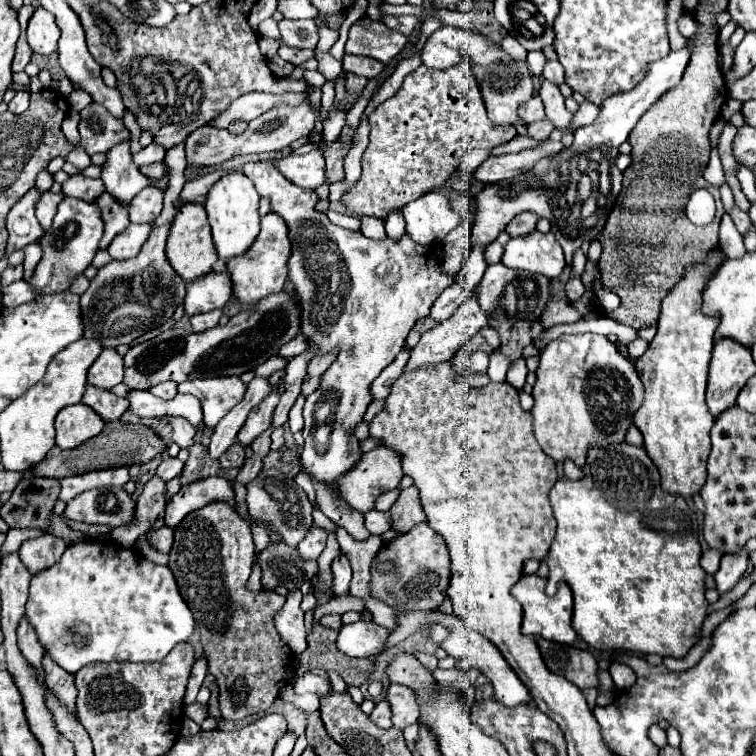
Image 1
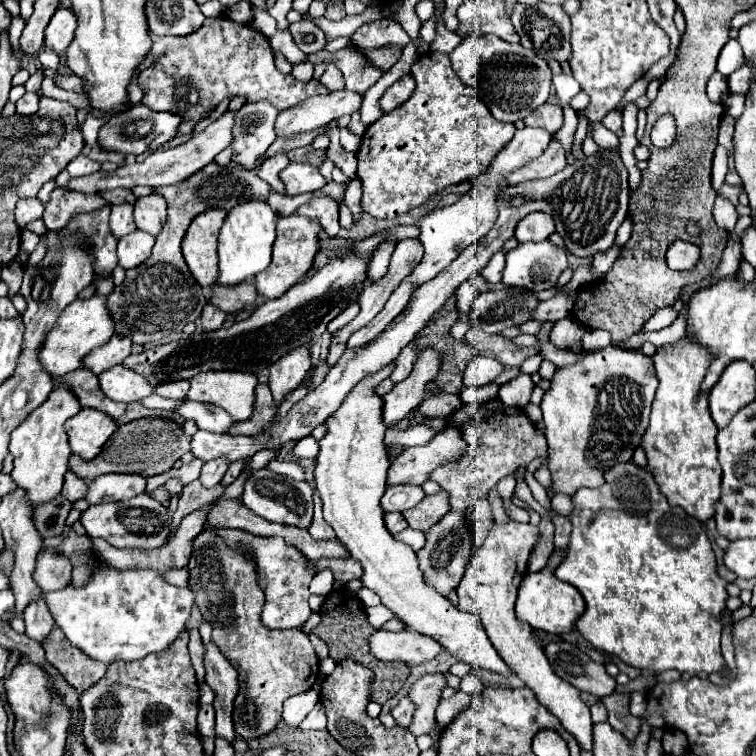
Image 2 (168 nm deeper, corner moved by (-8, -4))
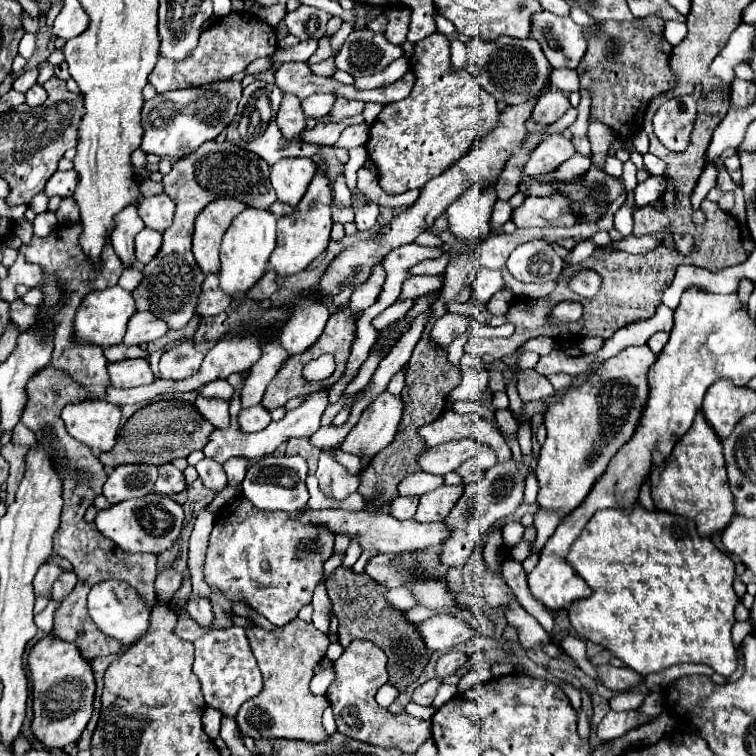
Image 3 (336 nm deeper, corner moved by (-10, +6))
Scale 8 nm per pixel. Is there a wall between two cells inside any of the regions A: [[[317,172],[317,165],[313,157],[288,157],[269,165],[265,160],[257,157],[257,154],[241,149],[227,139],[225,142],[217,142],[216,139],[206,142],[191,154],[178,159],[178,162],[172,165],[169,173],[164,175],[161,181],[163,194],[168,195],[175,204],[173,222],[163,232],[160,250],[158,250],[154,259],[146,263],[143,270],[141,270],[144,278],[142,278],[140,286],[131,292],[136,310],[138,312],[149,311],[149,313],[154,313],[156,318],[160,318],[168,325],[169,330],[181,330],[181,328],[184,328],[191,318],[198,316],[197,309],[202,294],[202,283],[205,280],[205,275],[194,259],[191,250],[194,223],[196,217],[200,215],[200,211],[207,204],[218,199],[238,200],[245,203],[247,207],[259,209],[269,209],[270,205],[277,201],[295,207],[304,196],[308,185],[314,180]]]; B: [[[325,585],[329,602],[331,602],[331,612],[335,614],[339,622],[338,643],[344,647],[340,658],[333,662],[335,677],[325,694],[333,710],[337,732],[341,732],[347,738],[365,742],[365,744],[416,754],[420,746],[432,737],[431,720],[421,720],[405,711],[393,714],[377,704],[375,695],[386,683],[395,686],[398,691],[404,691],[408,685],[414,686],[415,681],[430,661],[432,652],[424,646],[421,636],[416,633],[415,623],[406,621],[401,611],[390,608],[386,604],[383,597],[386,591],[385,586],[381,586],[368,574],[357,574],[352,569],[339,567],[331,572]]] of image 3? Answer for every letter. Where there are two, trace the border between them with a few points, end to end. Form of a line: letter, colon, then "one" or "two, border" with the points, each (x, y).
A: two, border (271, 165), (269, 171), (270, 185), (276, 194), (277, 200)
B: two, border (344, 647), (355, 638), (369, 639), (386, 656), (387, 682)

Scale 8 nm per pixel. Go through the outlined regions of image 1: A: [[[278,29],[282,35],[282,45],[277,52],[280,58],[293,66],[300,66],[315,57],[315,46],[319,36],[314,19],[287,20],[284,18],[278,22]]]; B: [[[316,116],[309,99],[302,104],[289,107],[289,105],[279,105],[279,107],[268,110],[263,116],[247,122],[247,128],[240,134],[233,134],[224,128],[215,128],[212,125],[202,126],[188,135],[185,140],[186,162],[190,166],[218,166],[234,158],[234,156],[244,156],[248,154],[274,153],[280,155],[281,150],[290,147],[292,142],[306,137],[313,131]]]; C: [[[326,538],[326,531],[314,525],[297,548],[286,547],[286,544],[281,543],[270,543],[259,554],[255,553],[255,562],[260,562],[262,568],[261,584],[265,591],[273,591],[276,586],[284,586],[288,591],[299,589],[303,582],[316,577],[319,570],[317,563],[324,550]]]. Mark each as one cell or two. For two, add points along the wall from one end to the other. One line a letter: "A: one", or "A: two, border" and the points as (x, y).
A: two, border (282, 43), (298, 48), (308, 47), (314, 49)
B: one
C: two, border (297, 548), (297, 552), (303, 559), (317, 562)

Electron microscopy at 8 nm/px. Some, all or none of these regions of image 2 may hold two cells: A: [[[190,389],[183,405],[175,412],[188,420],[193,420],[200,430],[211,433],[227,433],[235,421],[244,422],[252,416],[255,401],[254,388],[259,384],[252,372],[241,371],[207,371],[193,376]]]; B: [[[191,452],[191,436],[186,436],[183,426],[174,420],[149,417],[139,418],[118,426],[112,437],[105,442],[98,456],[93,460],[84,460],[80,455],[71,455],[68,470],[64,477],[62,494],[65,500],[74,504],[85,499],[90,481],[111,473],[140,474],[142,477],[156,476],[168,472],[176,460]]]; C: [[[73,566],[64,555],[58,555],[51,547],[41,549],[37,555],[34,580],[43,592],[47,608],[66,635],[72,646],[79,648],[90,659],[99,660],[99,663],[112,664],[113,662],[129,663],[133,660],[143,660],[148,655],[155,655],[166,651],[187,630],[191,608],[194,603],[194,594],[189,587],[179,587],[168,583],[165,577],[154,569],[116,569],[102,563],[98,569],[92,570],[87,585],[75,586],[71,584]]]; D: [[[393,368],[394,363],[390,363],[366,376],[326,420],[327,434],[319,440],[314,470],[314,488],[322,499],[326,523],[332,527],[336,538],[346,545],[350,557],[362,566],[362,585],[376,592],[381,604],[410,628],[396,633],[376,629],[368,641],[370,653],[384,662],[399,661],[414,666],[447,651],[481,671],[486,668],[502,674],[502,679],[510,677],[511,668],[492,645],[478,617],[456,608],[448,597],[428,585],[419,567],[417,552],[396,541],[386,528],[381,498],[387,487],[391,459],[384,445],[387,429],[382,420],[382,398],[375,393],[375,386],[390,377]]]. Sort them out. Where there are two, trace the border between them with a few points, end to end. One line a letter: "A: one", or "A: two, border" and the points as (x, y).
A: two, border (186, 400), (202, 400), (215, 403), (234, 421)
B: two, border (69, 469), (79, 477), (88, 483)
C: two, border (70, 584), (62, 589), (47, 591), (43, 594)
D: two, border (410, 629), (429, 635), (445, 650)

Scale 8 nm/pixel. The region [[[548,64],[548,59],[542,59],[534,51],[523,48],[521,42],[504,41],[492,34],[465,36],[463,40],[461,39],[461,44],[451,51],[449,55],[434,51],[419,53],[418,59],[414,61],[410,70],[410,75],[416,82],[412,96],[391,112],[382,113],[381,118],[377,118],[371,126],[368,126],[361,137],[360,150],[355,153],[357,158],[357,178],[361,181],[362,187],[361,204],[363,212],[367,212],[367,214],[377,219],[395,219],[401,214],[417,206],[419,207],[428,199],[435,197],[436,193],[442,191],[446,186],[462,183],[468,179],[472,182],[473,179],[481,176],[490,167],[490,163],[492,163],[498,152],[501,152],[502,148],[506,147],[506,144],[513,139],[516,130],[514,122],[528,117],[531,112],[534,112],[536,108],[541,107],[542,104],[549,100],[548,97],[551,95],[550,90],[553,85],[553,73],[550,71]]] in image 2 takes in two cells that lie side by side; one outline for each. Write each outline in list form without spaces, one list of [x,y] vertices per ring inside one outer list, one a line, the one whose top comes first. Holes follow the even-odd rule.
[[[492,34],[468,35],[449,53],[452,69],[466,84],[475,88],[477,97],[500,122],[514,123],[528,117],[549,100],[553,73],[548,59],[523,48],[521,42],[504,41]]]
[[[429,51],[426,53],[419,53],[419,57],[414,64],[412,64],[410,75],[414,78],[416,86],[412,96],[398,106],[398,108],[391,112],[382,113],[381,118],[377,118],[371,126],[368,126],[366,132],[362,138],[362,144],[360,144],[360,150],[356,152],[357,158],[357,178],[361,181],[362,198],[361,204],[363,206],[363,212],[370,214],[373,218],[377,219],[395,219],[401,214],[419,207],[422,203],[428,199],[435,197],[436,193],[442,191],[446,186],[462,183],[465,180],[473,179],[481,176],[487,168],[490,167],[490,163],[497,156],[498,152],[501,152],[502,148],[506,147],[506,144],[510,143],[515,133],[514,123],[500,122],[496,120],[487,105],[477,97],[477,91],[472,86],[466,84],[464,80],[456,75],[456,72],[452,69],[449,55],[443,54],[443,52]]]

